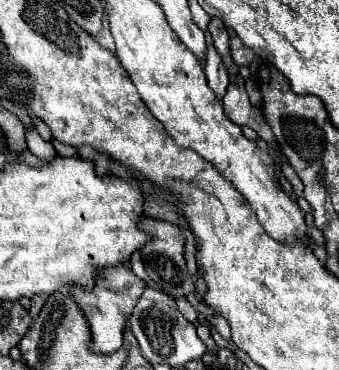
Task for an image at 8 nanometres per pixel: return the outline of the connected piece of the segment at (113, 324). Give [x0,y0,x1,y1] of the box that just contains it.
[70,265,146,353]

